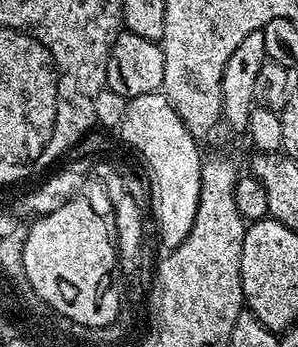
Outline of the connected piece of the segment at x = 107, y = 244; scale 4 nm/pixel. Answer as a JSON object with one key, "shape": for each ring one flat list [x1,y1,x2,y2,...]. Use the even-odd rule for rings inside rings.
{"shape":[[72,200,63,204,58,211,38,217,28,227,25,247,25,267,32,278,35,292,43,295,43,300,52,302,60,310,81,318,81,322,103,324,109,318,121,316,123,305,122,273,118,267,118,253,110,223,89,202]]}

